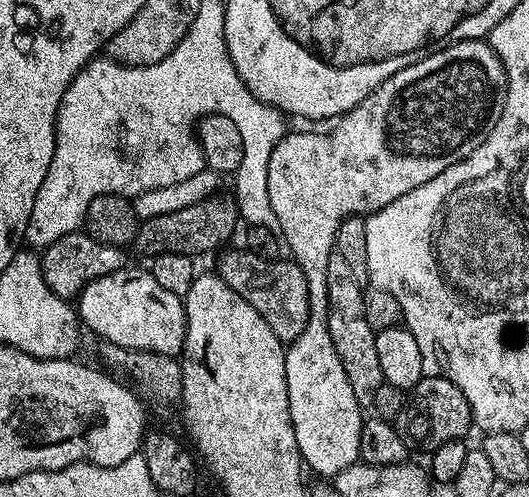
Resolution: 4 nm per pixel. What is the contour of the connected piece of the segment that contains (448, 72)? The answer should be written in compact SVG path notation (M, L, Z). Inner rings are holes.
M487 41L455 42L453 46L448 46L444 50L439 50L433 54L427 54L422 60L418 60L398 72L394 72L394 76L390 76L374 92L370 92L370 96L366 96L366 100L359 102L348 113L340 115L338 121L333 125L337 126L329 134L315 134L312 130L300 130L297 134L288 132L285 133L282 141L274 148L274 152L270 152L268 171L266 172L266 188L268 189L272 218L278 227L279 233L282 235L282 242L286 247L287 253L288 250L292 253L289 254L291 261L296 262L298 268L302 268L302 276L306 276L307 292L310 296L310 312L308 313L306 328L303 329L302 336L298 336L293 342L287 343L284 352L284 359L286 360L286 392L290 400L290 420L294 424L294 440L298 440L298 452L300 453L301 463L307 469L309 466L316 473L316 476L319 476L321 479L335 479L338 472L342 472L346 468L350 468L355 462L361 461L360 445L362 444L362 432L364 431L364 420L366 417L365 411L358 404L358 396L354 396L354 388L350 388L350 380L346 380L346 368L342 368L342 360L338 360L338 352L334 348L334 340L330 340L330 328L328 327L326 264L330 255L334 253L336 233L340 223L346 218L367 216L373 214L375 210L386 208L386 204L398 200L398 196L406 196L406 192L426 184L426 180L434 180L434 176L438 176L438 172L450 168L450 164L458 164L458 160L470 156L470 152L474 152L474 148L478 148L482 144L482 140L486 140L486 136L490 136L494 124L498 124L498 120L502 116L502 108L504 107L507 91L508 77L504 74L504 65L500 63L499 56L493 52Z

